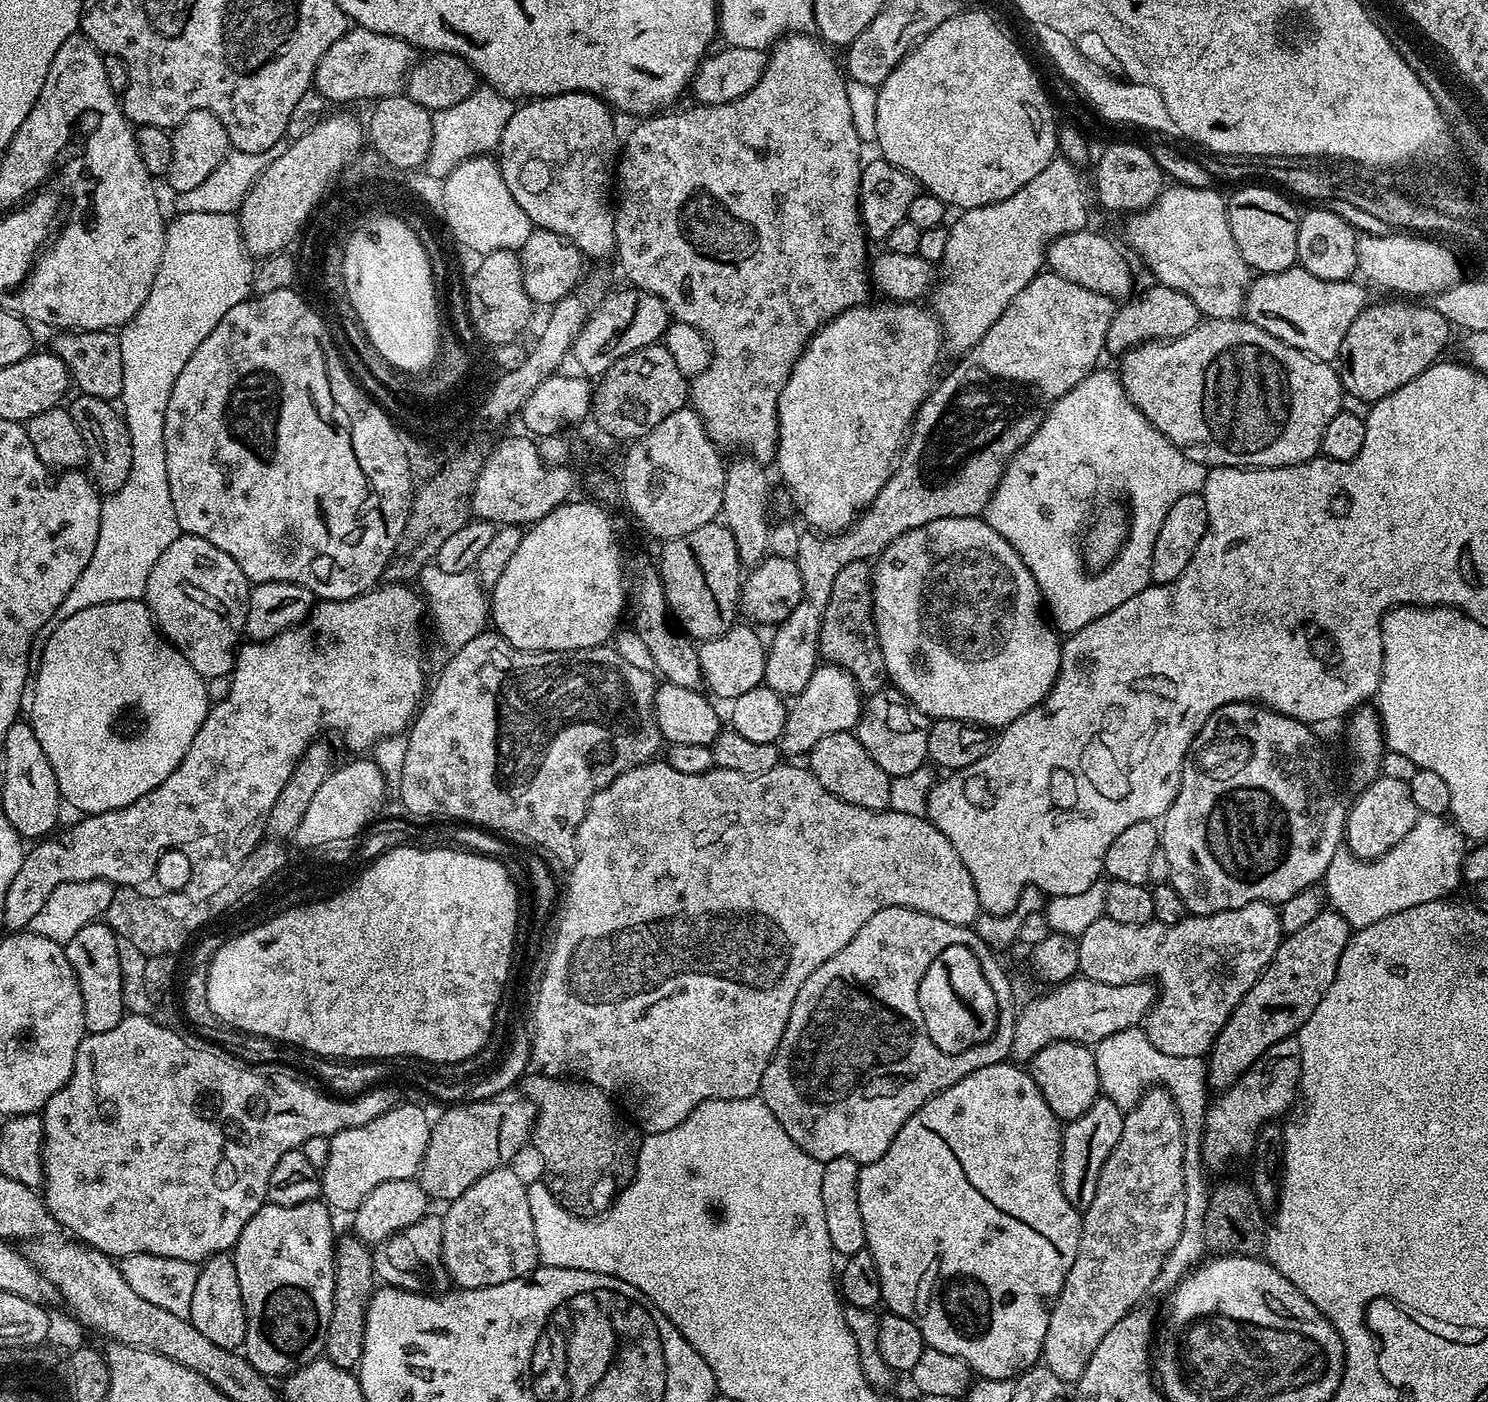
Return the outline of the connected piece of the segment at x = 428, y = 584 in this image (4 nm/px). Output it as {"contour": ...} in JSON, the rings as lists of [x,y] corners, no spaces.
{"contour":[[[434,562],[425,565],[416,579],[426,599],[428,618],[434,628],[437,642],[457,652],[478,634],[487,631],[491,617],[491,601],[475,571],[447,573],[438,569]]]}

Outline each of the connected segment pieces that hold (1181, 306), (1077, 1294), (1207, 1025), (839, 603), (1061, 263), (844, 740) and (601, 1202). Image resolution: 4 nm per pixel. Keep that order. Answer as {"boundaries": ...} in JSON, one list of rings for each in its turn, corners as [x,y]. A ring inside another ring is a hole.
{"boundaries":[[[[1153,283],[1144,293],[1125,299],[1117,307],[1110,328],[1106,330],[1105,349],[1109,353],[1123,354],[1149,340],[1177,340],[1182,334],[1190,334],[1190,330],[1202,323],[1198,306],[1194,306],[1194,298],[1182,294],[1182,290],[1174,290],[1165,284]]],[[[1149,1088],[1133,1108],[1127,1109],[1122,1138],[1118,1138],[1118,1146],[1114,1146],[1110,1158],[1106,1158],[1102,1166],[1102,1174],[1098,1174],[1094,1202],[1082,1212],[1078,1258],[1074,1258],[1074,1266],[1070,1266],[1070,1274],[1066,1274],[1066,1282],[1052,1307],[1050,1326],[1046,1326],[1042,1364],[1062,1381],[1075,1382],[1082,1378],[1090,1354],[1098,1350],[1102,1337],[1118,1326],[1118,1322],[1143,1301],[1140,1300],[1143,1296],[1149,1295],[1152,1281],[1163,1270],[1168,1252],[1178,1242],[1186,1211],[1184,1148],[1184,1127],[1172,1095],[1166,1088]]],[[[1259,900],[1250,902],[1238,910],[1222,910],[1209,916],[1188,914],[1176,925],[1157,922],[1123,924],[1101,918],[1078,937],[1078,958],[1080,972],[1098,982],[1133,984],[1139,980],[1155,978],[1163,991],[1165,988],[1170,995],[1176,996],[1176,1004],[1156,1003],[1144,1017],[1142,1027],[1145,1034],[1154,1047],[1162,1050],[1162,1054],[1178,1058],[1203,1057],[1211,1052],[1212,1043],[1216,1041],[1216,1036],[1238,1006],[1238,1002],[1242,1002],[1246,990],[1250,990],[1250,986],[1258,982],[1262,970],[1270,966],[1281,939],[1280,913],[1277,905]]],[[[867,560],[850,562],[850,566],[842,566],[838,570],[838,578],[834,578],[834,586],[830,590],[830,602],[826,602],[826,614],[820,619],[820,643],[818,652],[827,663],[836,664],[856,679],[861,693],[879,692],[888,680],[886,662],[882,658],[882,650],[876,637],[876,623],[872,617],[872,564]]],[[[1092,231],[1067,232],[1054,238],[1048,246],[1047,267],[1078,286],[1086,286],[1086,290],[1106,294],[1117,302],[1131,297],[1132,268],[1127,258],[1102,233]]],[[[855,731],[826,734],[826,738],[819,740],[807,753],[806,767],[818,782],[822,782],[822,786],[826,786],[826,790],[830,790],[830,794],[842,798],[842,802],[875,812],[883,812],[889,807],[893,777],[888,776],[870,754],[866,754],[866,746],[862,746]]],[[[528,1074],[519,1081],[518,1088],[524,1091],[521,1092],[523,1099],[536,1108],[536,1124],[530,1142],[542,1154],[552,1197],[576,1216],[591,1218],[607,1212],[616,1195],[636,1176],[636,1155],[640,1153],[641,1142],[641,1137],[636,1136],[637,1129],[625,1119],[613,1097],[579,1078]]]]}

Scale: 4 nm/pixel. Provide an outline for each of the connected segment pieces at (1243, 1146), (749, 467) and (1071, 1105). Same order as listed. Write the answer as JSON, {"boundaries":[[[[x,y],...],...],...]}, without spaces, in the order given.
{"boundaries":[[[[1289,1038],[1274,1042],[1262,1058],[1258,1058],[1220,1096],[1211,1101],[1204,1111],[1204,1134],[1198,1151],[1208,1168],[1224,1168],[1235,1156],[1253,1155],[1256,1139],[1266,1124],[1279,1121],[1280,1115],[1298,1100],[1302,1050],[1299,1039]]],[[[736,458],[740,460],[727,461],[724,469],[724,489],[722,490],[723,523],[727,524],[730,534],[734,534],[734,546],[738,546],[738,558],[741,565],[755,566],[769,555],[768,534],[770,531],[770,519],[768,520],[768,476],[764,473],[765,465],[761,461],[751,458]]],[[[1072,1040],[1054,1042],[1034,1054],[1030,1071],[1038,1090],[1042,1090],[1042,1098],[1046,1098],[1046,1106],[1050,1106],[1050,1110],[1054,1110],[1062,1122],[1086,1114],[1097,1096],[1101,1095],[1096,1053],[1089,1045],[1076,1044]]]]}

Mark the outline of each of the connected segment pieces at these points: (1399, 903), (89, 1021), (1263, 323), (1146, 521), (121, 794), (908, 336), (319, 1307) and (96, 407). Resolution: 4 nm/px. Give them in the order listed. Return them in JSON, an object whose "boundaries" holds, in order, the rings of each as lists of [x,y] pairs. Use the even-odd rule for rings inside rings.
{"boundaries":[[[[1419,813],[1409,833],[1373,860],[1360,860],[1346,846],[1342,846],[1334,852],[1322,881],[1327,903],[1333,911],[1342,914],[1353,929],[1359,930],[1400,910],[1421,905],[1422,902],[1445,899],[1461,883],[1463,859],[1466,855],[1464,844],[1466,845],[1466,838],[1449,817]]],[[[104,922],[87,924],[64,945],[64,953],[76,975],[78,990],[82,990],[85,1033],[114,1030],[114,1026],[118,1026],[118,1022],[122,1022],[126,1015],[122,994],[122,966],[118,966],[116,933]]],[[[1293,266],[1281,272],[1257,275],[1244,296],[1243,319],[1274,334],[1282,342],[1315,356],[1318,360],[1335,361],[1346,338],[1346,330],[1369,303],[1370,297],[1352,280],[1314,278],[1302,267]]],[[[1092,371],[1089,376],[1082,378],[1082,382],[1078,382],[1078,386],[1074,386],[1074,390],[1062,394],[1060,398],[1052,403],[1052,407],[1044,415],[1044,420],[1038,426],[1036,433],[1012,455],[1011,462],[1004,467],[1002,478],[990,498],[987,508],[982,513],[983,519],[987,520],[988,525],[994,530],[998,530],[998,534],[1002,534],[1002,538],[1006,538],[1010,542],[1010,546],[1014,546],[1014,550],[1018,550],[1018,554],[1022,558],[1022,562],[1026,562],[1030,574],[1034,574],[1034,582],[1038,582],[1038,590],[1040,591],[1043,607],[1046,609],[1047,615],[1050,617],[1057,633],[1060,634],[1071,634],[1082,630],[1082,626],[1090,626],[1090,622],[1102,618],[1102,614],[1110,614],[1110,610],[1116,609],[1117,606],[1122,606],[1122,602],[1127,602],[1129,598],[1134,598],[1134,594],[1138,594],[1148,588],[1148,585],[1152,583],[1154,542],[1158,542],[1158,530],[1162,530],[1162,522],[1166,522],[1166,514],[1170,510],[1170,506],[1174,506],[1174,502],[1178,502],[1178,498],[1191,493],[1188,484],[1184,484],[1184,472],[1180,472],[1180,468],[1176,468],[1176,460],[1172,460],[1172,452],[1178,451],[1178,446],[1174,446],[1174,442],[1170,442],[1170,438],[1166,438],[1166,434],[1162,434],[1162,430],[1158,430],[1148,421],[1146,414],[1142,414],[1142,410],[1138,405],[1130,402],[1126,390],[1120,385],[1120,377],[1115,371],[1100,371]],[[1080,444],[1084,444],[1084,456],[1088,456],[1088,460],[1096,460],[1096,464],[1100,464],[1100,468],[1103,468],[1103,473],[1106,477],[1114,478],[1114,476],[1121,476],[1124,479],[1124,488],[1128,491],[1128,504],[1132,507],[1132,517],[1130,515],[1127,517],[1127,536],[1124,539],[1123,546],[1120,547],[1120,553],[1109,561],[1108,564],[1103,565],[1099,570],[1093,571],[1096,572],[1093,576],[1087,572],[1089,569],[1086,567],[1086,560],[1082,555],[1081,549],[1080,552],[1076,549],[1075,543],[1077,541],[1072,537],[1072,528],[1064,528],[1064,472],[1068,472],[1068,468],[1060,468],[1060,464],[1072,464],[1072,460],[1080,460]],[[1056,452],[1072,452],[1072,456],[1056,456]]],[[[111,600],[98,606],[86,606],[86,610],[78,610],[78,614],[70,614],[66,622],[56,624],[47,636],[48,641],[45,642],[44,649],[41,652],[39,649],[38,652],[40,665],[37,668],[35,665],[34,668],[34,687],[30,692],[30,704],[32,700],[30,723],[34,734],[38,734],[38,742],[42,745],[43,752],[46,753],[46,762],[50,762],[50,770],[54,770],[54,778],[58,782],[63,803],[73,804],[80,814],[91,814],[118,810],[130,806],[130,802],[138,802],[142,794],[150,794],[154,786],[162,786],[162,782],[166,782],[166,778],[174,774],[182,758],[186,758],[186,750],[190,750],[190,742],[194,742],[194,734],[198,734],[210,707],[204,677],[199,676],[194,666],[186,662],[184,655],[164,639],[144,600]]],[[[916,302],[883,303],[860,304],[856,308],[839,312],[833,320],[827,320],[809,338],[808,345],[804,347],[803,354],[796,359],[792,373],[788,375],[786,386],[778,398],[778,442],[776,443],[774,467],[780,471],[780,480],[788,487],[788,492],[792,495],[797,510],[804,515],[804,520],[808,523],[807,527],[820,534],[839,534],[845,528],[852,527],[860,513],[867,510],[874,502],[874,498],[878,498],[878,490],[882,490],[882,486],[886,486],[886,482],[898,467],[900,453],[904,451],[912,421],[916,419],[916,412],[924,405],[924,399],[932,391],[934,381],[937,379],[936,367],[940,364],[940,350],[942,351],[939,320],[927,307],[919,308],[921,305]]],[[[323,1199],[302,1202],[302,1206],[278,1206],[265,1202],[258,1210],[258,1214],[254,1214],[254,1218],[250,1218],[250,1222],[246,1222],[246,1226],[242,1226],[242,1234],[238,1234],[238,1242],[230,1249],[234,1270],[238,1270],[238,1290],[242,1290],[242,1306],[246,1310],[246,1338],[242,1345],[242,1352],[254,1366],[254,1370],[258,1370],[263,1376],[287,1378],[302,1366],[309,1364],[311,1360],[321,1359],[326,1342],[326,1330],[330,1330],[330,1314],[334,1314],[338,1231],[336,1232],[335,1226],[332,1225],[331,1215],[333,1216],[333,1213]]],[[[76,394],[71,397],[70,411],[74,418],[74,426],[82,430],[82,438],[86,442],[88,451],[87,467],[90,469],[91,479],[101,493],[116,492],[130,478],[130,434],[128,423],[124,421],[119,411],[112,409],[113,405],[102,398]]]]}

